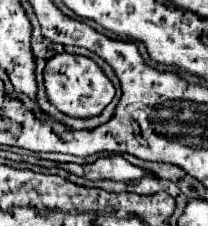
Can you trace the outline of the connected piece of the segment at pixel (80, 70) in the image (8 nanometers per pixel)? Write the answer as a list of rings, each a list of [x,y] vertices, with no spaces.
[[[58,53],[46,63],[44,87],[46,87],[48,101],[58,111],[62,111],[68,117],[78,117],[78,119],[100,115],[100,111],[114,97],[114,87],[110,79],[102,73],[102,69],[92,59],[82,57],[82,55],[70,55],[70,53]]]

